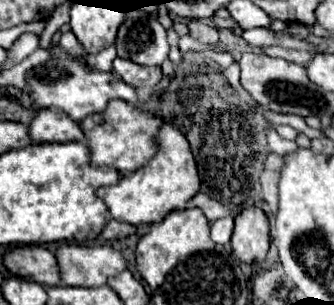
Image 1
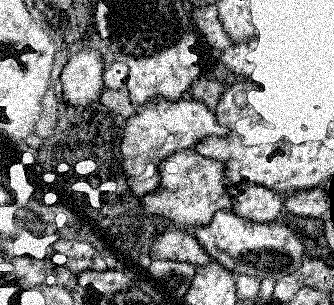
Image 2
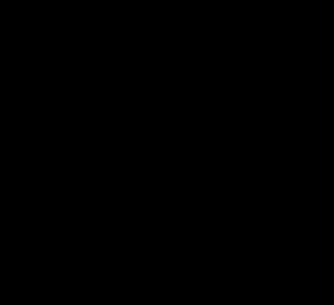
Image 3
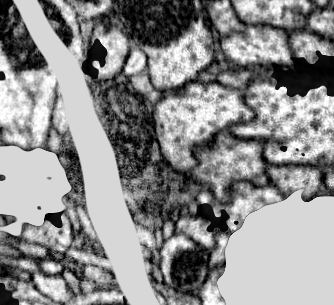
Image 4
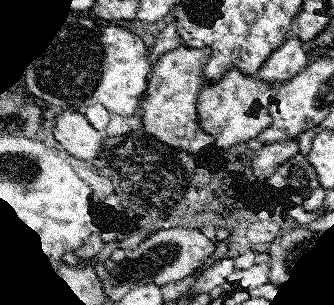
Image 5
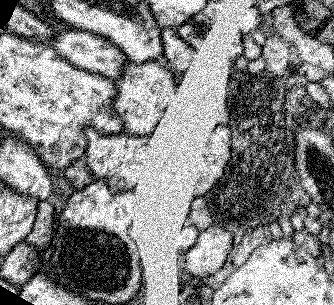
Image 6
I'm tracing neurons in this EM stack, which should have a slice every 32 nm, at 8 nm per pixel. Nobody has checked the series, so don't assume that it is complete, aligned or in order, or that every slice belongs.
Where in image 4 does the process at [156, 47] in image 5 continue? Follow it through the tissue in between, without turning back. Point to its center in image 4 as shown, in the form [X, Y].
[236, 80]

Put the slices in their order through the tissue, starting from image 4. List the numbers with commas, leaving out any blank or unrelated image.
4, 1, 5, 2, 6

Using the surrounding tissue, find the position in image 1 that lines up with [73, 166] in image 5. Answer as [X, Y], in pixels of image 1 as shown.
[276, 215]

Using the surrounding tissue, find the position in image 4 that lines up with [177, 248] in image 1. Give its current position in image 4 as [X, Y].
[175, 53]

